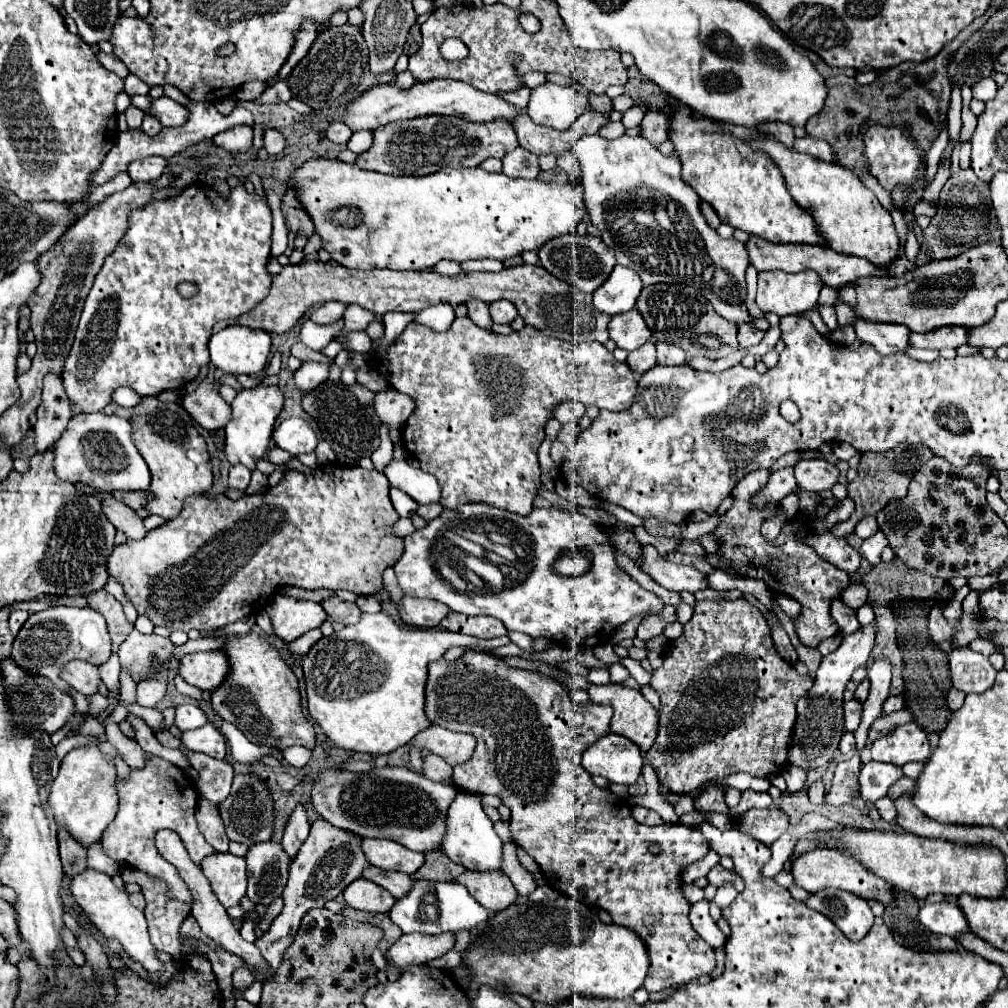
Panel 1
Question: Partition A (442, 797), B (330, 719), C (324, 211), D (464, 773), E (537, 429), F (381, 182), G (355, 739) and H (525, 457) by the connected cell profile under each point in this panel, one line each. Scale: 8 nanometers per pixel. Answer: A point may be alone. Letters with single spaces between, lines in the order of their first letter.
A
B G
C F
D
E H

